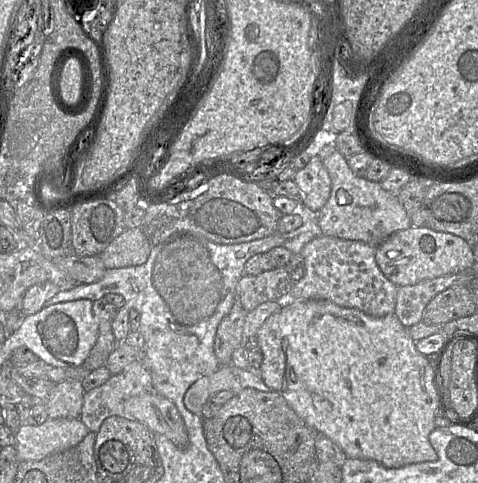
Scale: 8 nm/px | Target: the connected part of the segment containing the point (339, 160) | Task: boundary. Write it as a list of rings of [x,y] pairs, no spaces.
[[[339,151],[323,159],[331,179],[331,193],[326,204],[316,214],[316,221],[325,236],[362,241],[377,247],[393,233],[411,226],[410,218],[397,193],[382,188],[380,182],[353,173],[347,158]]]

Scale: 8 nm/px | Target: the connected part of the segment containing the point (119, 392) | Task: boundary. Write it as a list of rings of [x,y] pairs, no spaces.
[[[136,360],[101,386],[84,393],[79,418],[90,432],[97,433],[108,417],[123,416],[127,399],[151,392],[154,392],[151,374]]]

